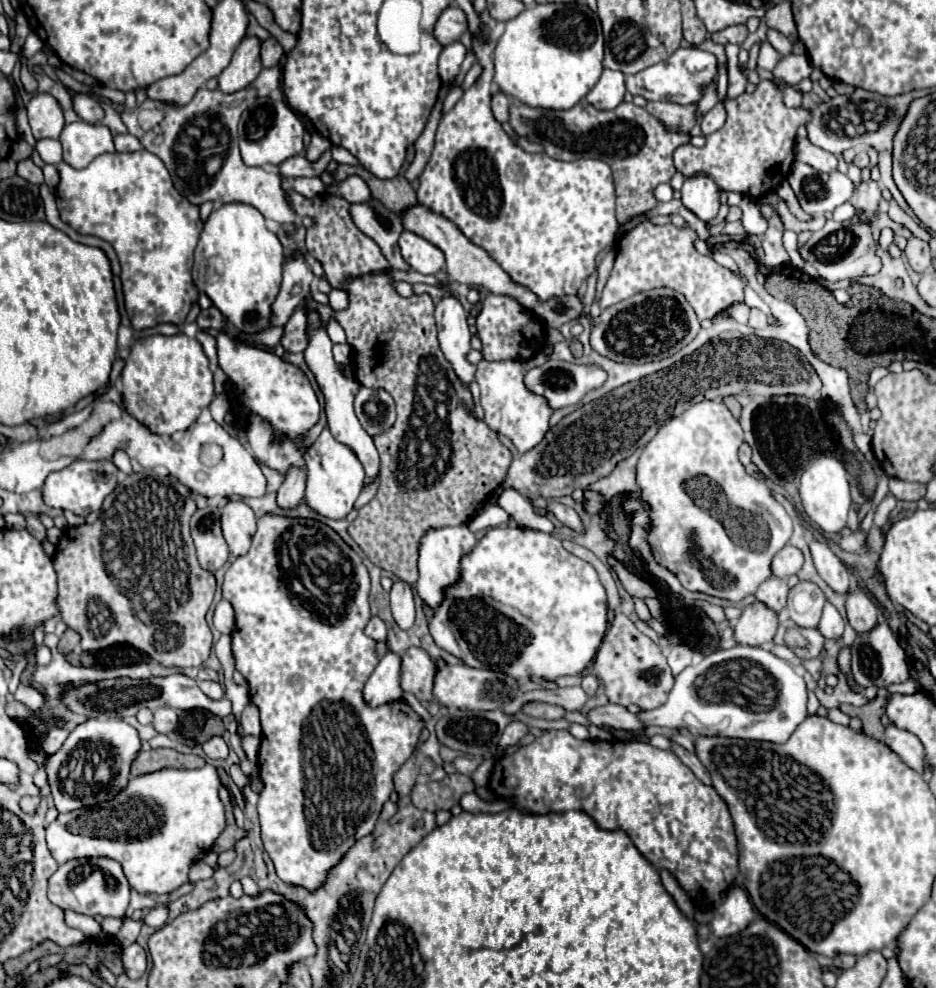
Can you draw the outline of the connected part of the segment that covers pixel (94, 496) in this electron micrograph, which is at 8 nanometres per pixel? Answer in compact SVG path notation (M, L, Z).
M74 461L72 465L54 471L46 477L44 487L42 487L42 495L44 495L44 503L56 509L68 509L76 515L88 515L90 511L98 511L104 497L108 493L112 493L112 489L118 485L116 479L118 469L108 461L108 463L98 463L98 461Z

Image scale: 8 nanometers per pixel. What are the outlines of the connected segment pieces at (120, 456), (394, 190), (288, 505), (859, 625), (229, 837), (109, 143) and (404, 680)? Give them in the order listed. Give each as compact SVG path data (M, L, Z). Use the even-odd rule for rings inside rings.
M116 449L114 451L114 455L112 455L112 463L120 469L120 471L124 471L126 475L130 475L132 473L132 465L130 465L130 457L126 455L126 451L122 451L122 449Z
M340 165L338 167L338 173L336 173L336 179L338 181L344 181L350 175L362 177L368 183L372 195L382 205L386 205L390 211L394 211L394 213L400 213L402 209L406 209L410 205L416 205L416 193L414 193L412 185L402 175L394 177L394 179L388 179L388 181L382 181L382 179L374 177L372 173L368 173L362 167L356 167L356 165Z
M290 469L282 487L278 489L278 507L280 509L294 509L302 503L304 499L304 487L306 487L306 477L300 469Z
M854 585L846 595L846 613L852 629L860 635L872 631L880 623L878 607L866 597L866 593Z
M228 809L228 811L226 811L226 829L224 829L224 833L216 839L216 843L212 845L212 851L216 851L216 853L228 851L228 849L232 849L232 847L234 847L240 839L244 839L244 837L246 837L246 829L242 829L242 827L236 825L234 815L232 815L232 809Z
M76 121L64 127L60 135L64 147L64 161L74 169L84 169L102 153L114 151L112 133L106 125Z
M410 647L402 653L402 669L400 669L402 691L414 693L420 701L432 701L434 673L436 665L424 649Z

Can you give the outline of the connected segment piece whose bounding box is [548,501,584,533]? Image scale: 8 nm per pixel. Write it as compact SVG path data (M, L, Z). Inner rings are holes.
M548 501L548 509L554 513L554 517L556 517L562 525L574 529L576 533L584 533L584 523L582 523L582 519L578 517L578 513L576 513L574 509L570 509L570 507L566 507L566 505L560 505L560 503L556 503L556 501Z

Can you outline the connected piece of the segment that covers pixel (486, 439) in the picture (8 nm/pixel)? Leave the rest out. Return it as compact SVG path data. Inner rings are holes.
M286 179L284 189L288 197L292 197L292 207L298 215L314 217L316 225L306 233L308 253L322 261L326 279L332 287L346 289L350 293L350 307L342 311L327 312L330 316L323 316L321 304L310 301L299 307L284 325L284 333L280 343L290 353L302 353L310 343L310 333L307 333L307 312L316 311L320 314L321 326L326 328L330 318L336 319L346 335L348 343L354 349L354 369L356 379L360 385L370 389L386 389L398 411L398 419L388 433L374 437L376 449L380 453L380 487L376 497L358 511L358 517L350 523L348 535L360 545L360 549L370 557L370 561L398 579L416 585L418 581L418 551L420 539L430 529L442 529L450 525L464 525L468 523L478 509L488 501L496 485L504 481L508 465L512 463L512 453L500 443L498 435L488 429L484 421L480 421L474 413L474 399L468 389L454 373L450 361L444 357L438 339L436 339L436 323L434 323L434 301L430 295L412 295L400 297L392 289L392 279L388 275L368 275L370 271L390 269L386 257L382 255L380 247L364 235L352 221L350 203L344 197L322 193L320 197L308 199L300 193L292 191L292 183ZM344 277L356 277L352 283L344 283Z

